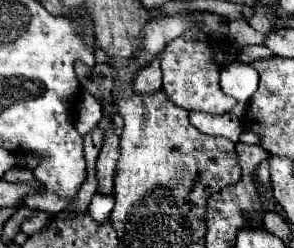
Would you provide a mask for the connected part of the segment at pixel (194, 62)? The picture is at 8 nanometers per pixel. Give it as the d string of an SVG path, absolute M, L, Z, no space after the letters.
M198 25L190 27L184 35L170 41L160 55L160 65L164 73L164 91L168 99L172 99L176 105L186 107L188 111L204 111L204 113L228 113L236 101L222 93L218 75L220 69L214 67L214 55L220 51L220 43L212 39L208 33L204 33Z

